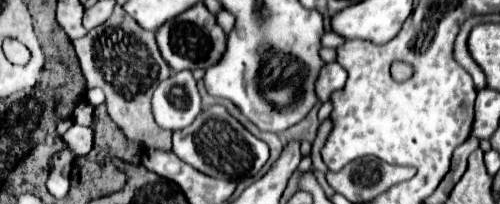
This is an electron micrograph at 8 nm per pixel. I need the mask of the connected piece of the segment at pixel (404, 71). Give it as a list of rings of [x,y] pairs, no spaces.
[[[394,62],[392,64],[392,78],[408,80],[410,76],[412,76],[412,66],[408,66],[406,62]]]

